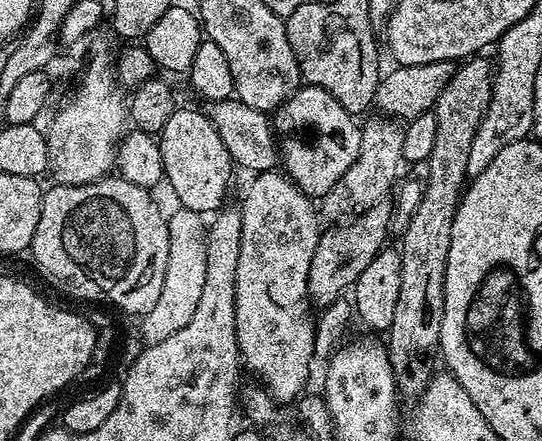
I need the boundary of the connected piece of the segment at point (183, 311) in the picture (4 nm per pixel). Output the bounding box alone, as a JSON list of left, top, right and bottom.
[142,209,207,345]

